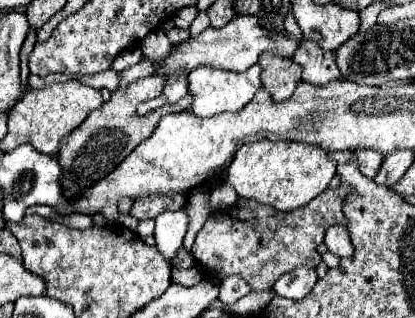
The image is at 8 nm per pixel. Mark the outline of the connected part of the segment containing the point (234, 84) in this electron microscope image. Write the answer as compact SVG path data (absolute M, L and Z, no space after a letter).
M255 64L245 72L229 72L229 70L217 70L211 66L197 66L189 72L189 92L193 94L193 112L197 116L213 116L221 112L237 112L241 110L249 100L253 100L255 92L261 88L261 66Z

